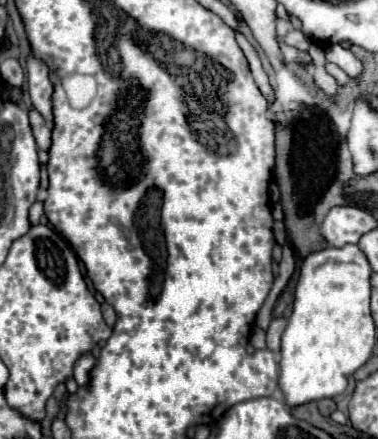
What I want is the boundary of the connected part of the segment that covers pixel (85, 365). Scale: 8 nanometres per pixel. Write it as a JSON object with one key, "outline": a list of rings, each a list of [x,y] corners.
{"outline":[[[89,353],[89,355],[85,355],[85,357],[81,357],[77,363],[75,363],[75,381],[77,381],[77,385],[79,387],[87,387],[89,385],[89,381],[91,381],[91,369],[95,367],[95,359],[93,359],[93,355]]]}

